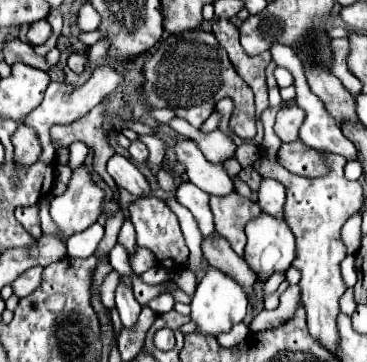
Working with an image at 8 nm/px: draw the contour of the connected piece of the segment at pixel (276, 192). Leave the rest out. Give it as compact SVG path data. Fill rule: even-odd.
M262 179L258 189L258 205L264 213L274 217L284 217L284 201L286 201L286 189L276 179Z

